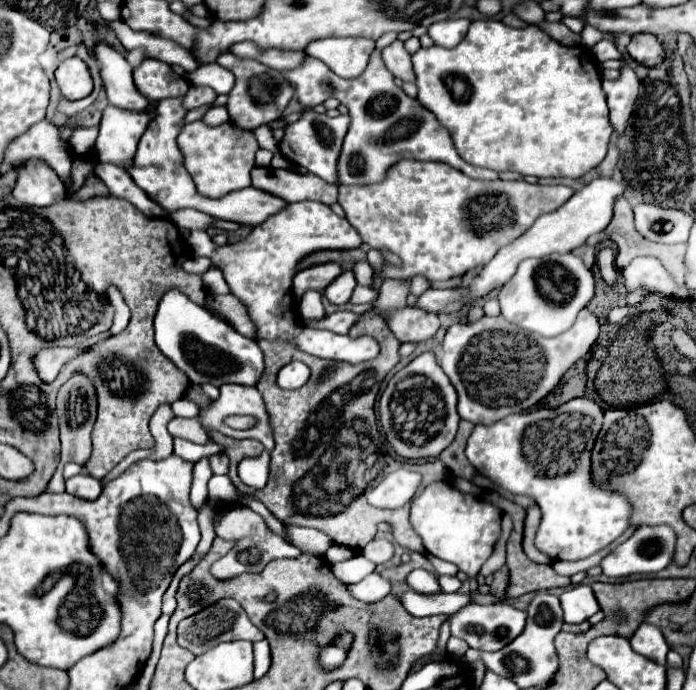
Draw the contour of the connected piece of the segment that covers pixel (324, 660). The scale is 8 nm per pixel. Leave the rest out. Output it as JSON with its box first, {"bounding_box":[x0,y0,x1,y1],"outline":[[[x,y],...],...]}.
{"bounding_box":[320,635,352,669],"outline":[[[342,635],[336,645],[330,645],[328,649],[324,649],[322,655],[320,655],[322,667],[324,667],[324,669],[336,669],[336,667],[340,667],[342,661],[346,659],[348,649],[350,649],[350,641],[352,641],[352,637]]]}

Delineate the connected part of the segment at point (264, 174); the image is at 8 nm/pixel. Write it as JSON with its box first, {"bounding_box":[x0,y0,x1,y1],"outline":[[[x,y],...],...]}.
{"bounding_box":[252,167,338,205],"outline":[[[254,167],[252,169],[252,185],[266,193],[278,195],[280,199],[294,201],[320,201],[326,205],[334,205],[338,197],[338,187],[328,185],[320,177],[312,173],[296,173],[288,169],[272,169],[272,167]]]}

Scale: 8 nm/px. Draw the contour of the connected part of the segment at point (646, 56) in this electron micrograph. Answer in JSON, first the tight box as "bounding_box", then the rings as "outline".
{"bounding_box":[628,33,664,67],"outline":[[[650,33],[634,35],[632,41],[628,43],[628,53],[634,61],[638,61],[640,65],[646,65],[646,67],[656,67],[664,61],[662,43],[658,41],[656,35],[650,35]]]}

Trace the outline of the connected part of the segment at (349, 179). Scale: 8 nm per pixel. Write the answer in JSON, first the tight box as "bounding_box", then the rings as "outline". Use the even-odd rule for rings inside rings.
{"bounding_box":[286,49,498,185],"outline":[[[376,49],[370,57],[366,71],[356,79],[342,79],[332,73],[320,59],[306,57],[300,67],[286,71],[286,79],[294,85],[296,101],[304,105],[320,105],[328,97],[338,99],[348,107],[352,123],[344,139],[342,155],[338,161],[338,175],[342,185],[372,185],[384,181],[388,169],[400,159],[418,159],[418,161],[446,161],[454,169],[462,171],[472,179],[498,179],[496,171],[474,167],[466,163],[454,149],[450,131],[436,121],[434,113],[422,107],[416,99],[410,99],[396,83],[394,75],[382,63],[380,51]]]}

